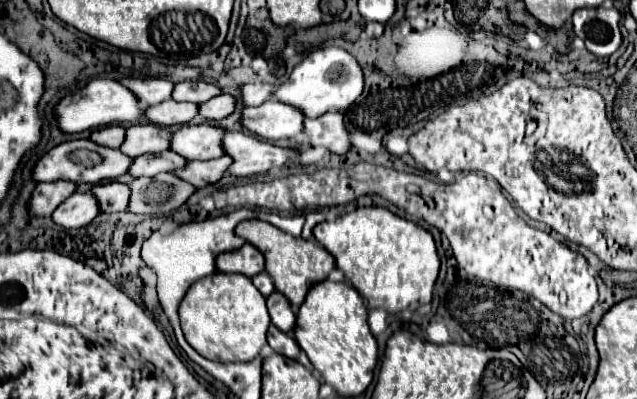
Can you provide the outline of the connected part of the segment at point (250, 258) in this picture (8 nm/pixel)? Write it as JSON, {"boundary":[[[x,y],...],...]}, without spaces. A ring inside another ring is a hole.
{"boundary":[[[244,243],[236,251],[218,255],[216,269],[222,273],[242,273],[246,277],[254,277],[264,271],[264,255],[254,245]]]}

